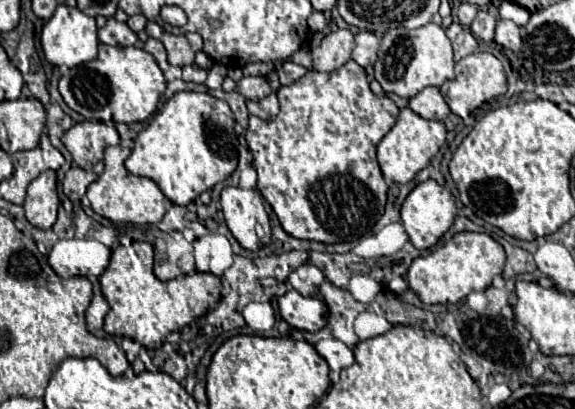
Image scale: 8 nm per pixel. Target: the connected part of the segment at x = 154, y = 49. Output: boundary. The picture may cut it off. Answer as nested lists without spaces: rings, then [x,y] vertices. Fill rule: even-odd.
[[[150,37],[150,39],[144,43],[144,51],[148,51],[150,55],[154,55],[154,59],[158,61],[158,65],[160,65],[162,71],[166,71],[166,69],[170,67],[170,63],[168,63],[168,59],[166,59],[166,49],[164,49],[164,45],[162,45],[160,39]]]

